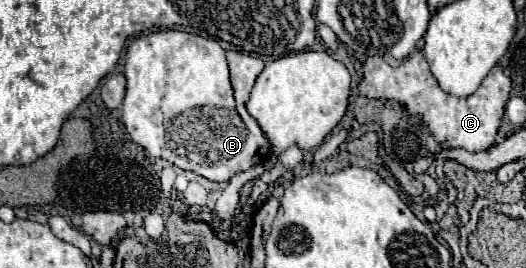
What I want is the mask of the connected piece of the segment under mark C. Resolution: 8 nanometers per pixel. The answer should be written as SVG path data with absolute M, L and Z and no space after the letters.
M420 51L412 53L402 63L388 63L382 57L374 55L364 61L362 67L362 81L358 85L358 95L368 99L382 99L382 101L394 101L406 107L408 115L420 115L422 123L430 131L430 135L442 145L442 147L460 147L471 153L484 151L492 145L496 131L500 127L504 105L508 101L510 93L510 79L504 75L502 67L496 65L478 91L466 99L452 97L444 93L434 77L428 73L428 63L424 61L424 55Z

